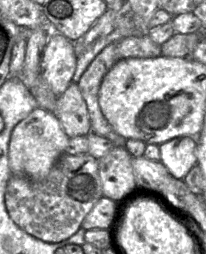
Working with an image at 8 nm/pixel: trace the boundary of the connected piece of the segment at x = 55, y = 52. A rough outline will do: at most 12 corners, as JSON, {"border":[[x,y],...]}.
{"border":[[51,34],[41,77],[56,96],[72,82],[74,42]]}

